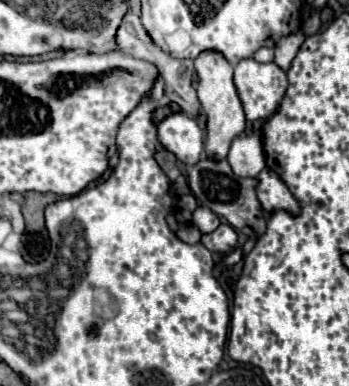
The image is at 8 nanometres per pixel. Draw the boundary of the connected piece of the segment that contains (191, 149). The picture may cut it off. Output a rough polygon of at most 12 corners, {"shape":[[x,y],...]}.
{"shape":[[182,112],[158,124],[158,140],[186,166],[204,156],[200,126]]}

